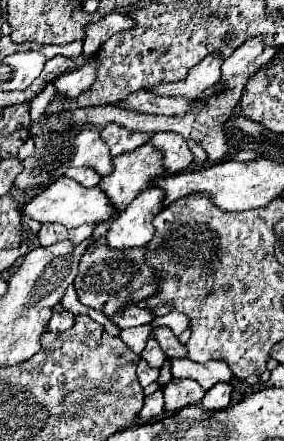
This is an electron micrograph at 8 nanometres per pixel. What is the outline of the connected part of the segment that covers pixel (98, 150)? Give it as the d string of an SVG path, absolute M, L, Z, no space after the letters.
M83 129L77 135L69 167L91 167L101 177L113 173L113 157L97 129Z

